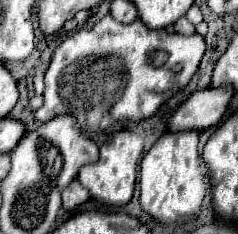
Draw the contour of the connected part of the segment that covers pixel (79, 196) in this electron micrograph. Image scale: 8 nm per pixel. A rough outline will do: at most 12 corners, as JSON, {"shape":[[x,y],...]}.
{"shape":[[73,180],[63,190],[63,208],[75,210],[89,192]]}

